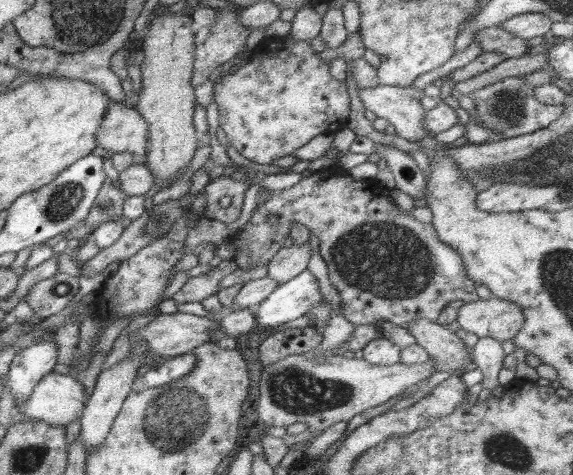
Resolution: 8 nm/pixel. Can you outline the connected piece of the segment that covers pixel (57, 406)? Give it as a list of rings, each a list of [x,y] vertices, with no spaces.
[[[55,371],[34,386],[29,398],[18,406],[18,410],[65,430],[74,418],[82,416],[87,401],[80,378],[73,378],[65,371]]]

